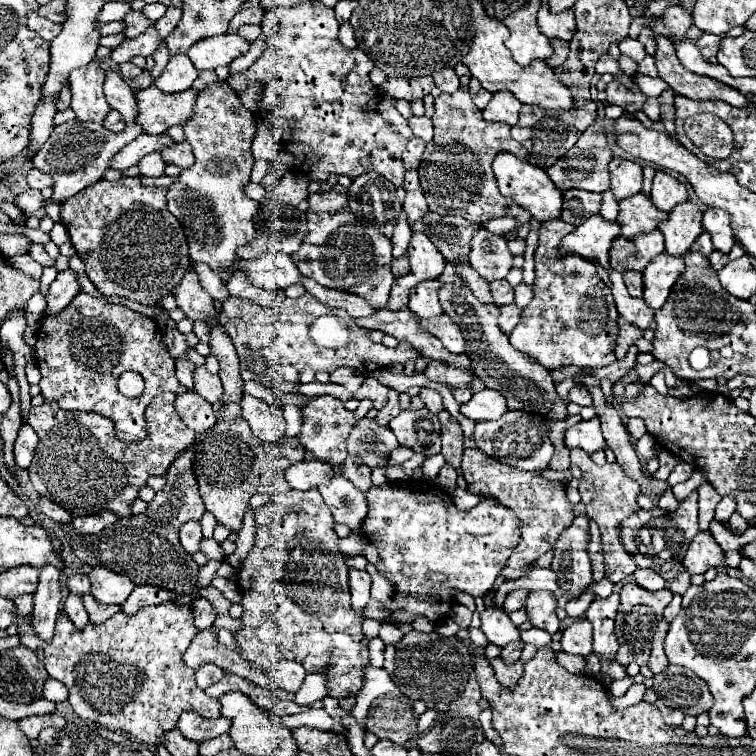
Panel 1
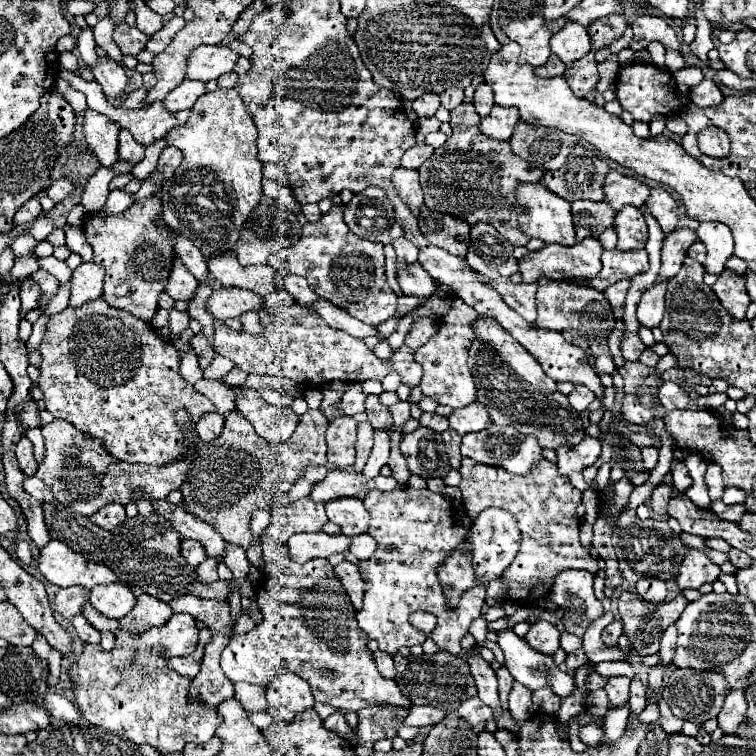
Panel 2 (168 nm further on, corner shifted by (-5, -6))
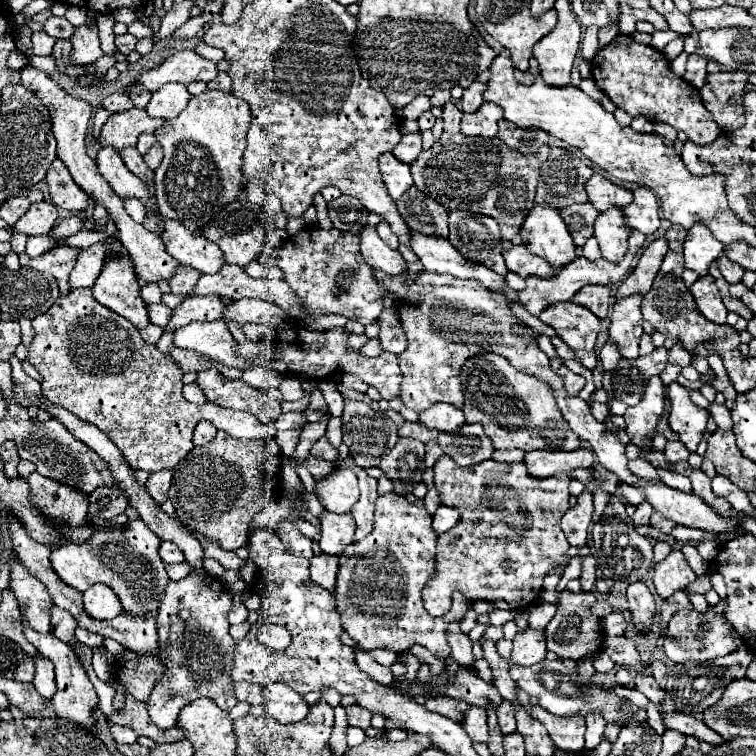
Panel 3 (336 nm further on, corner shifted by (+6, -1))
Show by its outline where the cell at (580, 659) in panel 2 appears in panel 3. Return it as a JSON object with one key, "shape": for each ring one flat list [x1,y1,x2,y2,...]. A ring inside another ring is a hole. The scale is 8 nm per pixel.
{"shape":[[562,590,560,600,558,600,558,610,556,616,548,622,546,626,546,640,548,640,548,650,556,652,560,658,572,658,580,660,586,656,594,656,596,650,602,646,602,630,598,624,598,618,592,618,590,606,596,602,592,592,570,592]]}

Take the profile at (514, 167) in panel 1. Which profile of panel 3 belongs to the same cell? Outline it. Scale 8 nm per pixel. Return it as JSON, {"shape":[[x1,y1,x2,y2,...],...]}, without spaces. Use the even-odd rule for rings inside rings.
{"shape":[[536,204,520,226,522,242,552,266,564,266,576,258,576,246,560,212,548,204]]}

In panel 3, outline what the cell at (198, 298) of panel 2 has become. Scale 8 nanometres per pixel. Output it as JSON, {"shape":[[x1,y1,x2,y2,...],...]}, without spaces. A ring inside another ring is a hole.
{"shape":[[180,266,180,270,176,272,176,276,172,276,170,280,170,288,172,288,172,294,176,296,186,296,192,292,194,284,198,282,200,278,200,272,192,270,190,266]]}

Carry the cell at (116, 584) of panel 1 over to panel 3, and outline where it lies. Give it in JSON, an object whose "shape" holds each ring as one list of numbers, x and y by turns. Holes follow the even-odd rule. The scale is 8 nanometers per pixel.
{"shape":[[94,584,84,592,84,608,86,614,98,620,112,620,116,618,116,614,122,612,120,600,106,584]]}

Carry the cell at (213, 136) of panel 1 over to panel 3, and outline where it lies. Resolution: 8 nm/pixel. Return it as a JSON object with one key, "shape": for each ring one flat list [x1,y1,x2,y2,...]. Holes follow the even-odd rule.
{"shape":[[206,90,200,96,192,96,176,118,166,120,154,132,156,142,164,148,164,160,154,170,158,210,164,218,180,222,192,234,202,234,212,218,240,196,244,182,242,152,248,126,248,102,232,92]]}

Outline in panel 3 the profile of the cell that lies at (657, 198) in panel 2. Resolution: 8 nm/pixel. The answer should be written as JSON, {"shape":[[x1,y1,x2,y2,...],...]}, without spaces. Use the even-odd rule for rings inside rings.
{"shape":[[640,186,634,190,634,200,624,208,628,226,650,236,660,226,660,206,652,190]]}

